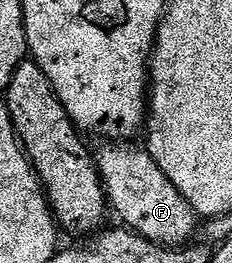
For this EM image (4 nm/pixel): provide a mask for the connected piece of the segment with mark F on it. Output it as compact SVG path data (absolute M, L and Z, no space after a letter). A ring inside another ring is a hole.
M105 143L101 150L96 150L97 171L101 174L101 184L105 187L105 196L110 210L117 212L117 217L124 228L154 241L157 245L181 247L190 240L193 232L198 232L197 212L179 195L175 183L159 171L147 151L141 153L132 149L129 143Z

